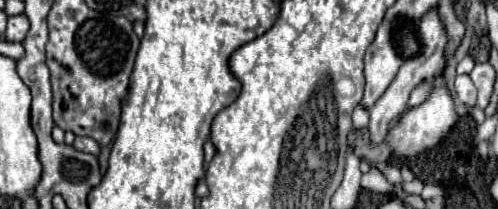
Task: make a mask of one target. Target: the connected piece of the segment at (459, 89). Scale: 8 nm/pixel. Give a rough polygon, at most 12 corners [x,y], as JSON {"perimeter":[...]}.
{"perimeter":[[468,74],[456,76],[454,88],[460,102],[476,106],[476,86]]}

